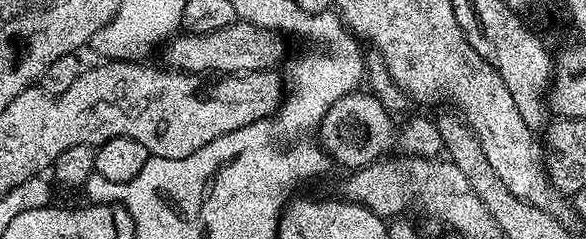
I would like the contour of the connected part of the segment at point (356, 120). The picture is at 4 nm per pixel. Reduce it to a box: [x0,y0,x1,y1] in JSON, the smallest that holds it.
[317,91,395,169]

